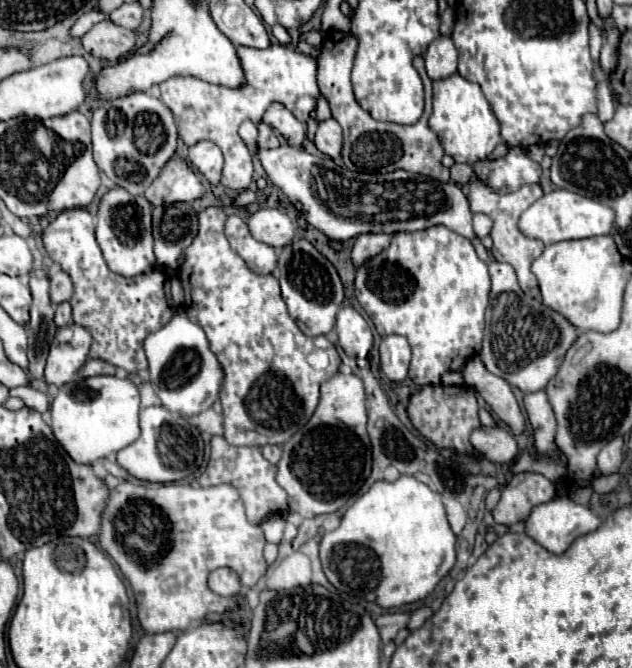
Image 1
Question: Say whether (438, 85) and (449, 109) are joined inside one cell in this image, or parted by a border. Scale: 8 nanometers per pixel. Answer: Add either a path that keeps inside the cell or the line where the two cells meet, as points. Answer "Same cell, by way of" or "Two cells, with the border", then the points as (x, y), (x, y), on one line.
Same cell, by way of (444, 97)

